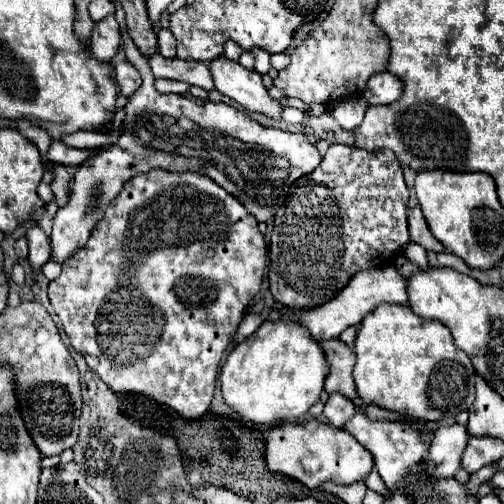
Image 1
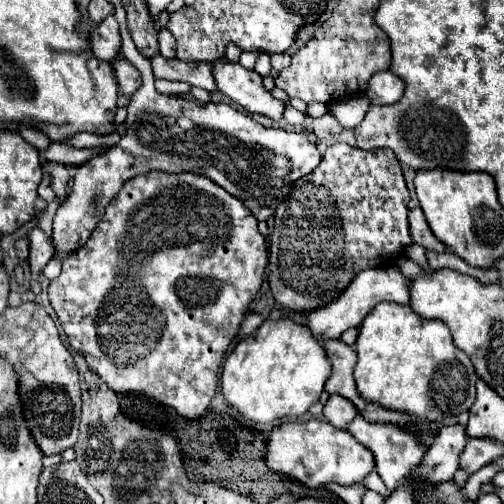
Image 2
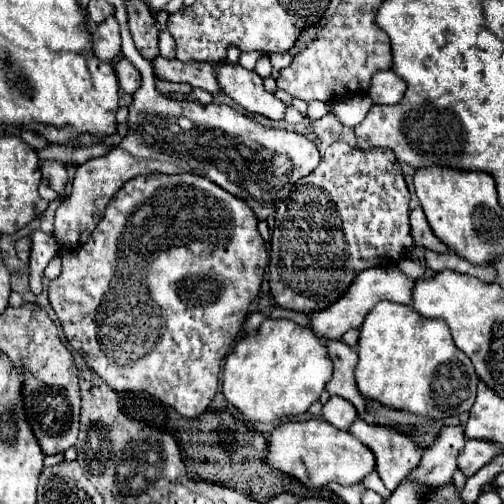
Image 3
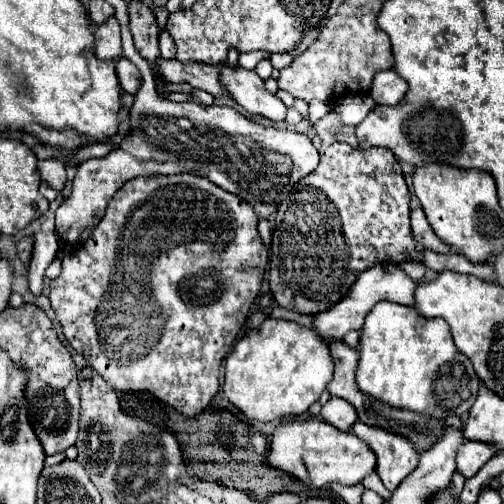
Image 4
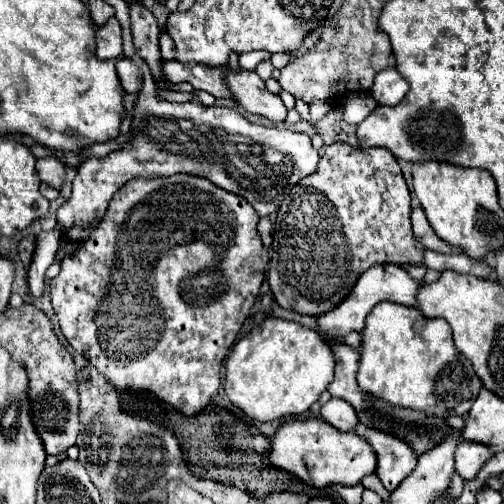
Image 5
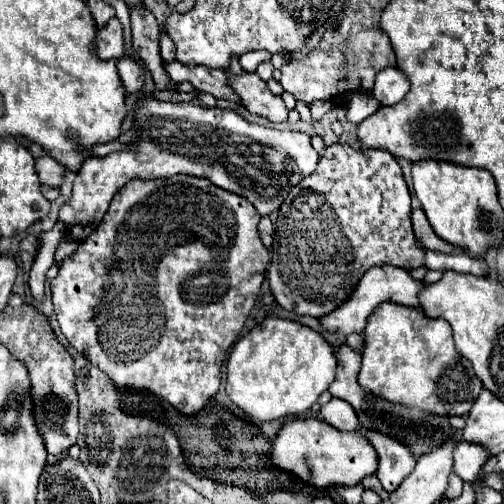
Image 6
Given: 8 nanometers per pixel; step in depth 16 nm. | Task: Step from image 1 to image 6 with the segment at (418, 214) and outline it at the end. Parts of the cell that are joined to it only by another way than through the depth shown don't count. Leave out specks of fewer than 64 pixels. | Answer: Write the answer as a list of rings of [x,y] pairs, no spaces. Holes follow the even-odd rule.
[[[414,210],[412,212],[412,224],[414,224],[414,234],[418,238],[418,242],[426,248],[426,250],[436,250],[436,252],[454,252],[456,246],[444,242],[442,238],[436,236],[436,232],[432,230],[432,226],[428,224],[428,218],[424,216],[424,210]]]

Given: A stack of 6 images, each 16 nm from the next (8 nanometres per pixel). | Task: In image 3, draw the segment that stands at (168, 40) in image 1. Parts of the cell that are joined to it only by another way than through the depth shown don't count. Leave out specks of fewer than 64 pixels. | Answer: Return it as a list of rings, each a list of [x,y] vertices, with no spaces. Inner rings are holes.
[[[162,30],[160,32],[160,56],[162,58],[174,58],[174,54],[176,54],[176,44],[174,44],[170,32]]]

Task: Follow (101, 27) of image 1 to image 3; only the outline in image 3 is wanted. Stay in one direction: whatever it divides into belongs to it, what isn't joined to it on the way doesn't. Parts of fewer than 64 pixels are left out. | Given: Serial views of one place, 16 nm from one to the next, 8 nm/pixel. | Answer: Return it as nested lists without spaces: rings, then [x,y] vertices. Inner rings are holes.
[[[114,16],[104,20],[104,24],[98,24],[94,28],[94,54],[100,60],[114,60],[122,54],[120,48],[120,26]]]

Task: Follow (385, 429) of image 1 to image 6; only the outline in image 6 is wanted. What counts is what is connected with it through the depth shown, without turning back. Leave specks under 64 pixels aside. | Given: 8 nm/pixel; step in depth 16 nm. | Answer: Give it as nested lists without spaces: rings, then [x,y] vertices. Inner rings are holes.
[[[360,428],[358,432],[364,434],[378,452],[376,476],[378,476],[380,484],[384,486],[384,490],[388,494],[394,492],[400,486],[400,482],[414,470],[416,458],[410,454],[410,450],[404,444],[400,444],[398,440],[394,440],[390,436],[384,436],[384,434],[372,432],[372,430],[364,430],[364,428]]]

